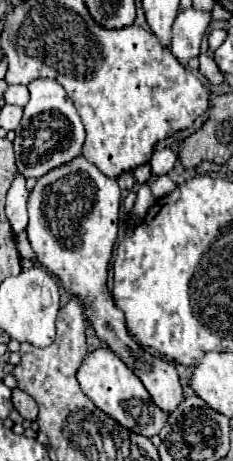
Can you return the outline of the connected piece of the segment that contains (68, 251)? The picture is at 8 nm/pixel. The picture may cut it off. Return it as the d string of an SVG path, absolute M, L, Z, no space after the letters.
M84 156L64 164L62 168L50 170L46 176L38 178L36 188L28 198L28 240L36 254L36 260L56 276L64 290L84 302L86 322L94 328L96 338L106 344L146 386L154 402L170 414L182 402L182 386L178 372L172 362L162 358L152 358L144 352L124 324L124 312L116 306L108 290L108 264L118 238L118 206L120 188L116 180L104 176L94 164Z

